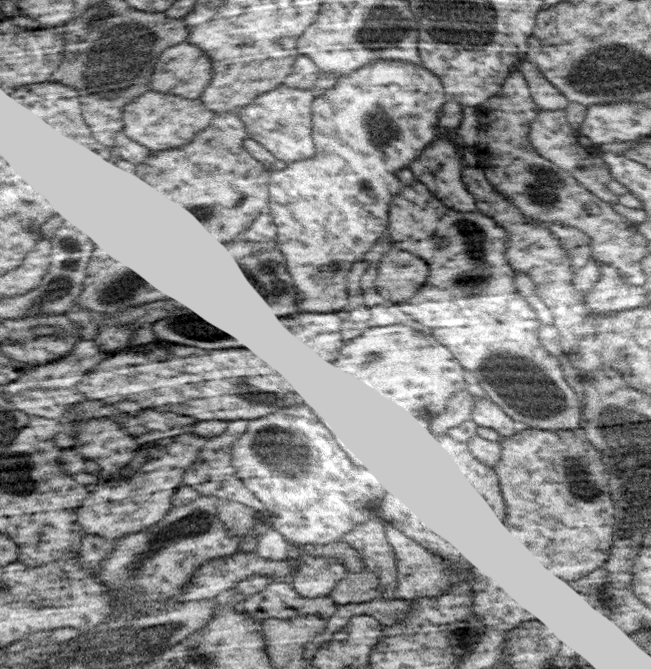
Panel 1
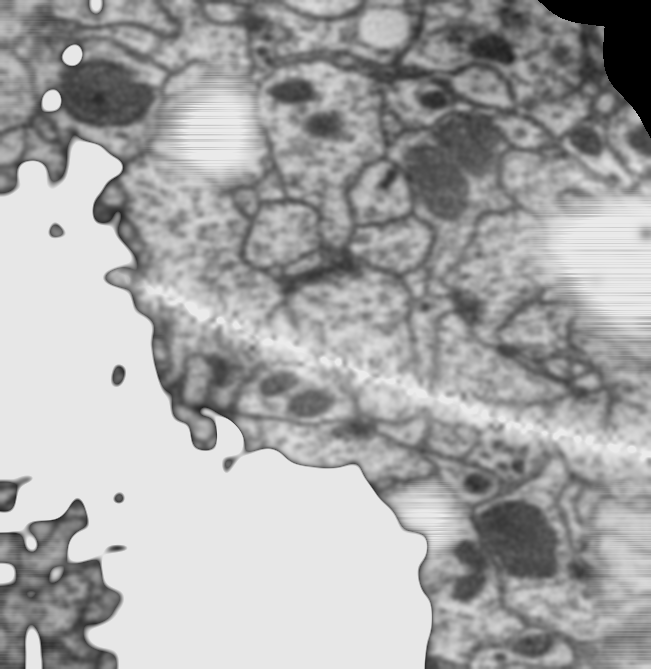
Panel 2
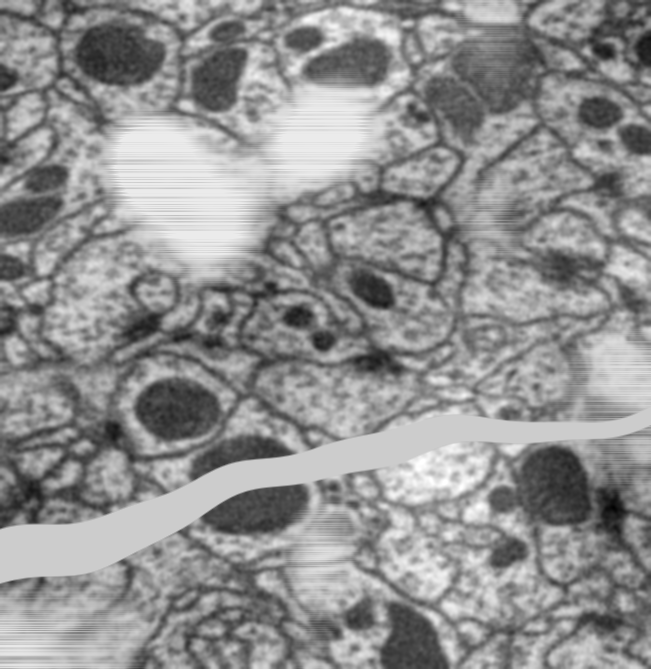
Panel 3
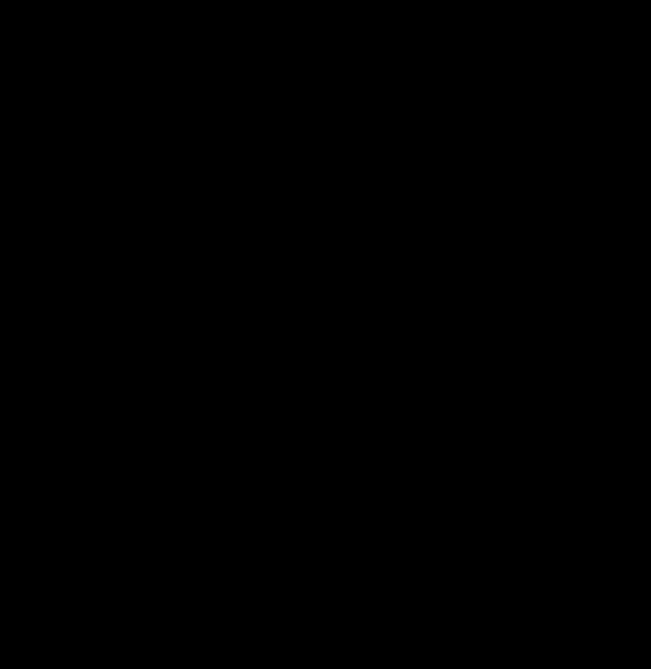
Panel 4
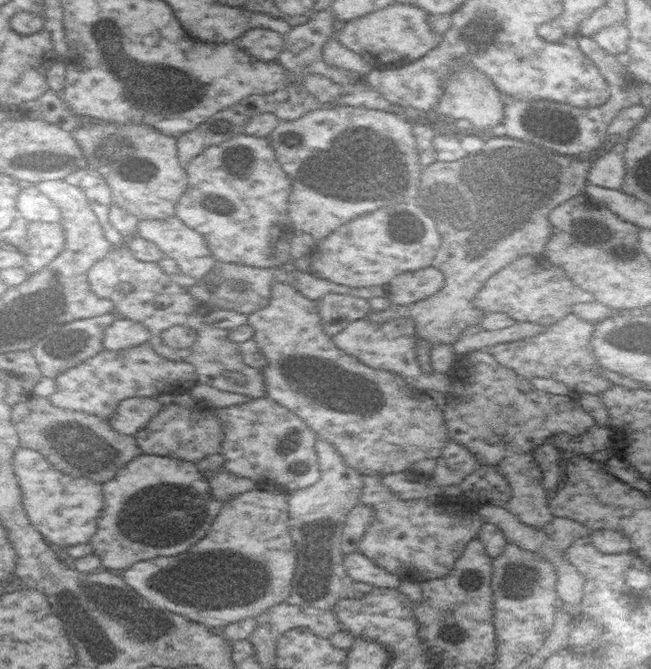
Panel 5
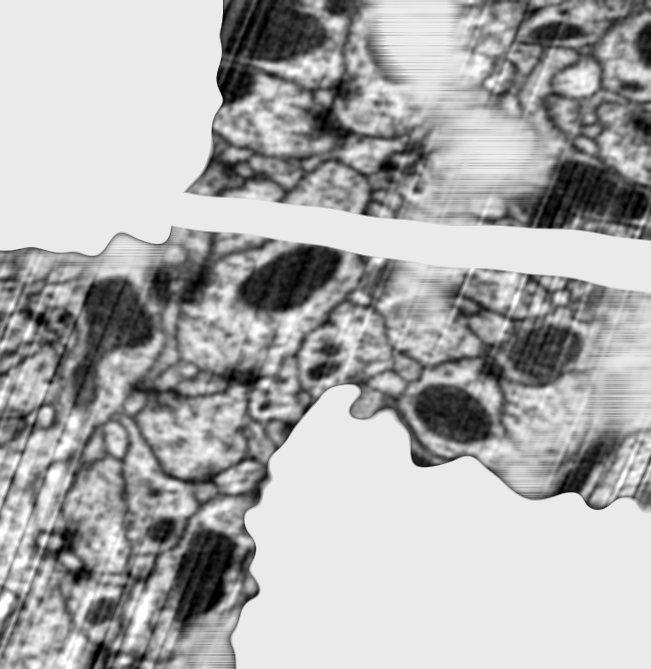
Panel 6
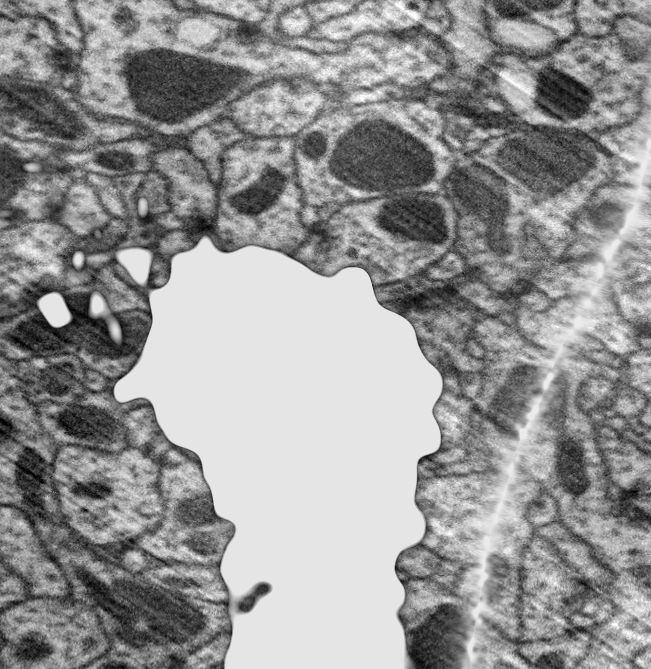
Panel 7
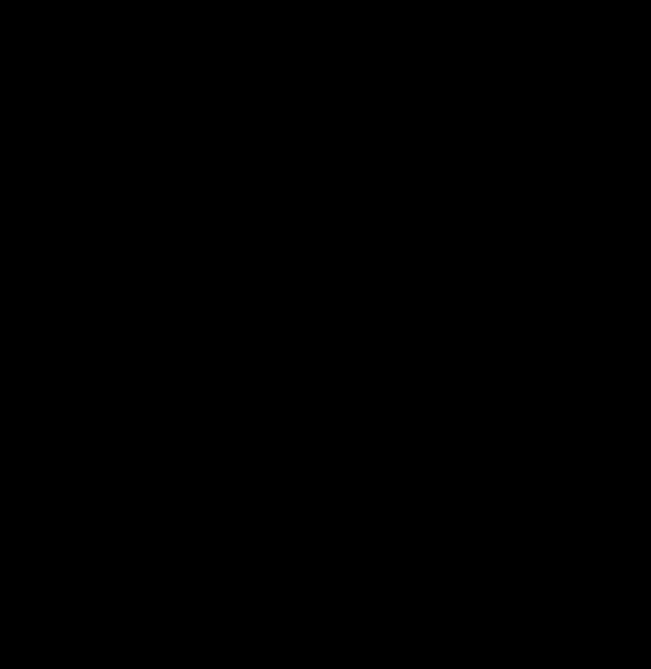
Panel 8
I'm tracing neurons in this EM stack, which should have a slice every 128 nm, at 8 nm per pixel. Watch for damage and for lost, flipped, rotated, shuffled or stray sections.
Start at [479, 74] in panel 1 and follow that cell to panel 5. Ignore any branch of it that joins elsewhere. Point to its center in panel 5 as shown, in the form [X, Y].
[141, 168]

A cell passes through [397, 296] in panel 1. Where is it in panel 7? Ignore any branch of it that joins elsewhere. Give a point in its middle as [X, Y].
[144, 423]

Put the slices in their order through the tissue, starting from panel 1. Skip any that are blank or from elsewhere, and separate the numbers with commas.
1, 2, 3, 5, 6, 7

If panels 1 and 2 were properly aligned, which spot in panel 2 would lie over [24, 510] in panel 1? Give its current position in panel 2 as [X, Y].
[467, 607]

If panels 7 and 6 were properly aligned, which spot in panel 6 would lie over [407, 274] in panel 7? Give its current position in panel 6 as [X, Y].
[246, 147]

